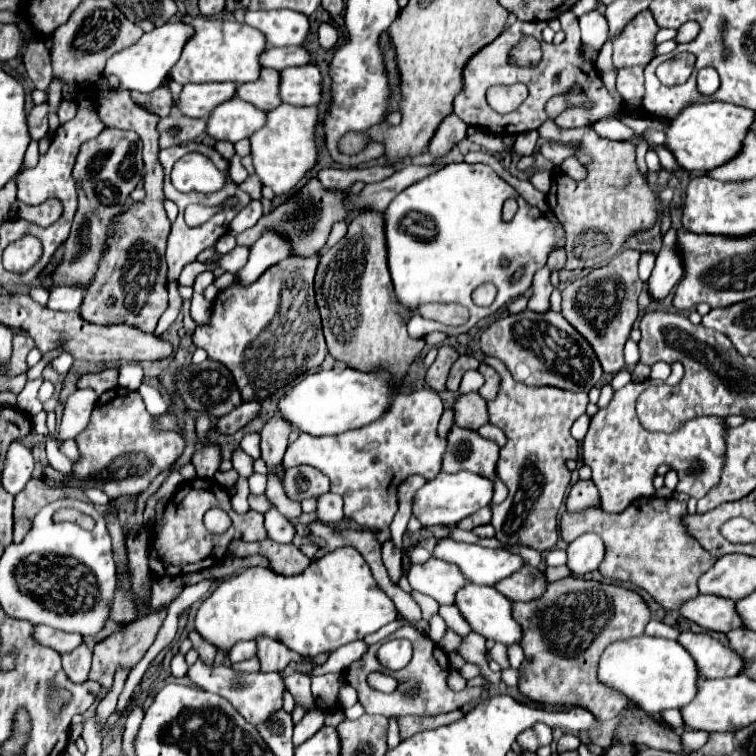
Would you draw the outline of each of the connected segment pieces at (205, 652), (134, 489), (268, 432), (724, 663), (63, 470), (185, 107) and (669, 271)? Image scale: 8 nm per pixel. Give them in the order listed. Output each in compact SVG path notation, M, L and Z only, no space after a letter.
M191 631L191 633L189 633L189 639L191 639L191 643L193 643L193 649L199 653L199 659L205 659L205 663L213 663L213 661L215 661L217 649L213 649L207 641L203 641L197 631Z
M115 387L97 399L89 425L75 441L81 451L81 461L73 465L75 477L69 479L69 485L97 487L107 493L109 499L139 497L159 473L177 461L185 447L181 435L173 431L153 431L151 415L141 395L123 387Z
M281 415L271 417L261 429L261 455L269 467L275 467L277 463L281 463L283 453L287 449L287 437L291 431L293 427L289 427L289 423L281 419Z
M685 631L677 641L691 653L697 669L707 679L735 677L745 669L745 661L731 647L711 637L709 633Z
M47 439L47 457L51 467L55 467L61 475L71 477L71 463L57 451L57 443L53 439Z
M191 83L179 97L179 109L187 117L209 117L209 111L237 95L235 83Z
M671 227L663 237L663 247L657 255L655 269L649 277L649 291L653 299L663 299L681 281L685 273L681 261L681 249L677 247L677 231Z

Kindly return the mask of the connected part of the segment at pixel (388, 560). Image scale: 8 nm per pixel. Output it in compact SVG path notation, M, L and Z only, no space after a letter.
M387 539L383 545L381 545L381 551L383 551L383 563L389 571L389 577L397 583L399 577L403 575L403 567L401 567L401 549L395 547L393 539Z

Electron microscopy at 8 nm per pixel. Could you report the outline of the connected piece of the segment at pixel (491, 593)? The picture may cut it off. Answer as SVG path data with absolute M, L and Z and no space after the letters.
M467 583L467 587L463 587L457 593L457 607L463 613L463 617L469 621L471 629L485 635L487 639L493 639L503 645L521 643L523 631L521 631L521 625L513 619L513 603L509 599L505 599L505 595L501 595L495 587L481 587L481 585Z

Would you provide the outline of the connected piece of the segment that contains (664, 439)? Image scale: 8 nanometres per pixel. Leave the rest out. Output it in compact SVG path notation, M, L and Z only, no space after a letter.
M680 362L671 365L671 375L667 381L657 379L645 379L627 383L619 391L615 391L611 403L601 409L589 425L589 431L581 443L581 457L583 463L593 469L593 481L599 487L601 493L601 509L607 513L621 513L633 499L651 497L653 495L653 477L655 469L659 465L669 465L677 471L679 483L677 491L687 493L689 497L701 499L705 497L717 483L721 481L721 467L725 463L725 417L717 415L697 417L697 421L685 423L677 433L649 433L641 427L639 421L635 421L635 401L637 397L651 385L667 383L677 385L684 376L684 368Z

